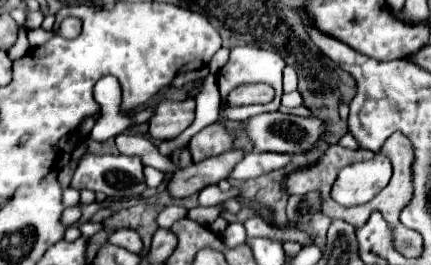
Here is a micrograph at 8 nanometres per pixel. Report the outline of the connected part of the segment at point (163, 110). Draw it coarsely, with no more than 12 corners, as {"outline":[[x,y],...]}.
{"outline":[[162,100],[150,136],[178,138],[194,122],[194,100]]}

